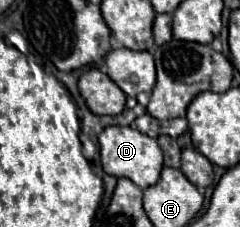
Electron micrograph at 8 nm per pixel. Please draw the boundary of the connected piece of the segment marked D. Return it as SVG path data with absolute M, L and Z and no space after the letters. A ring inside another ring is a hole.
M109 126L99 134L99 152L103 170L117 178L133 180L141 190L155 186L159 182L159 174L163 170L163 152L157 140L143 136L131 126Z

